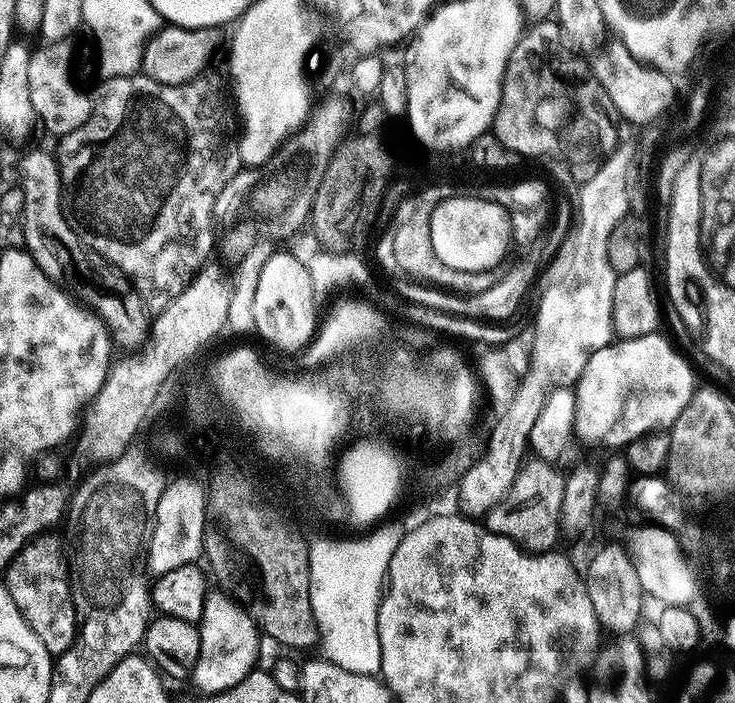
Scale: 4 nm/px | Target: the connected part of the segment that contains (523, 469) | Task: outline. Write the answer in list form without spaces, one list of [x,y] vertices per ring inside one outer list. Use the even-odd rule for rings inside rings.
[[[528,458],[521,463],[518,474],[506,490],[506,494],[486,514],[486,526],[494,534],[510,538],[519,548],[526,552],[551,552],[557,547],[556,539],[562,533],[562,502],[564,494],[565,473],[556,469],[555,463],[539,458]]]

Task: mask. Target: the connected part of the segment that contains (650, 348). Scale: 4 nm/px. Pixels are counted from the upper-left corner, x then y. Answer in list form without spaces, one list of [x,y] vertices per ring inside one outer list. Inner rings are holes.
[[[661,334],[646,337],[617,339],[602,349],[598,349],[586,362],[581,378],[574,385],[576,398],[575,435],[592,444],[605,444],[608,450],[624,450],[635,440],[671,429],[682,410],[690,402],[698,381],[692,377],[692,368],[684,361],[684,356]]]

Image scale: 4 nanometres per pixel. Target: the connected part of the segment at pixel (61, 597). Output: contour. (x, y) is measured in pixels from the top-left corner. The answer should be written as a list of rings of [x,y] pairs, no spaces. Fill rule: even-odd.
[[[42,534],[31,540],[8,564],[2,576],[14,606],[26,618],[30,630],[42,638],[42,646],[54,658],[60,656],[76,641],[78,625],[68,585],[68,566],[62,544],[52,544],[52,534]]]

